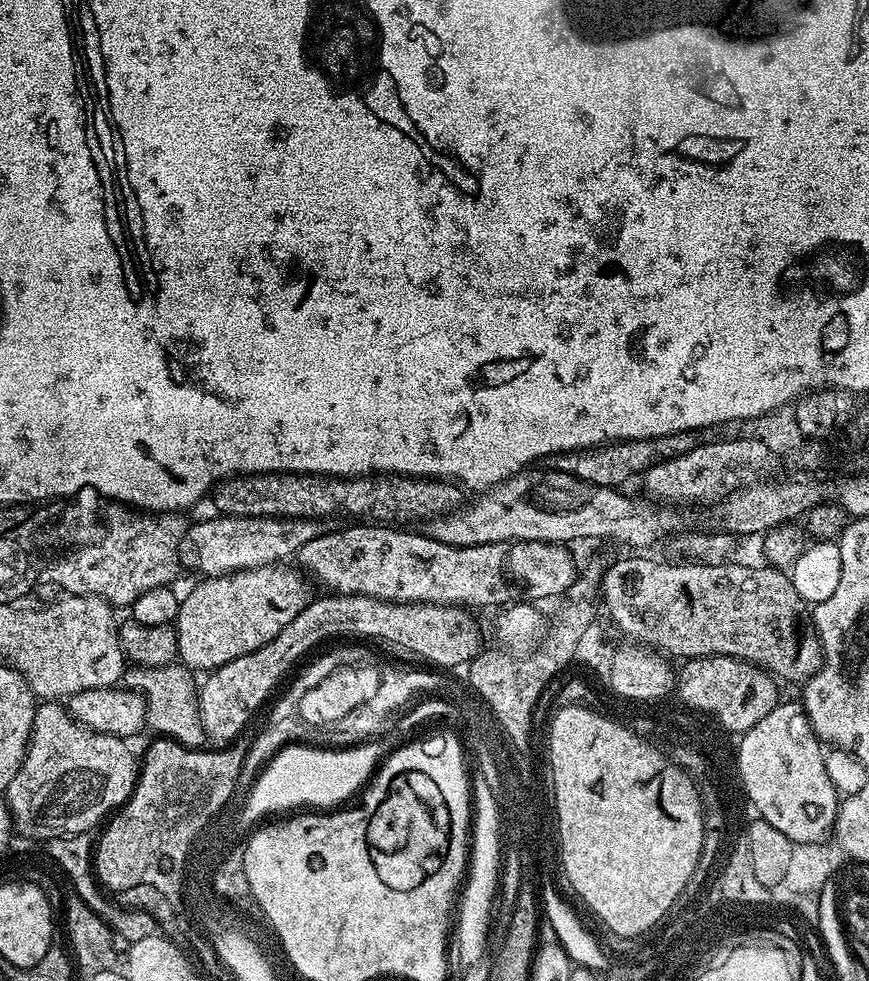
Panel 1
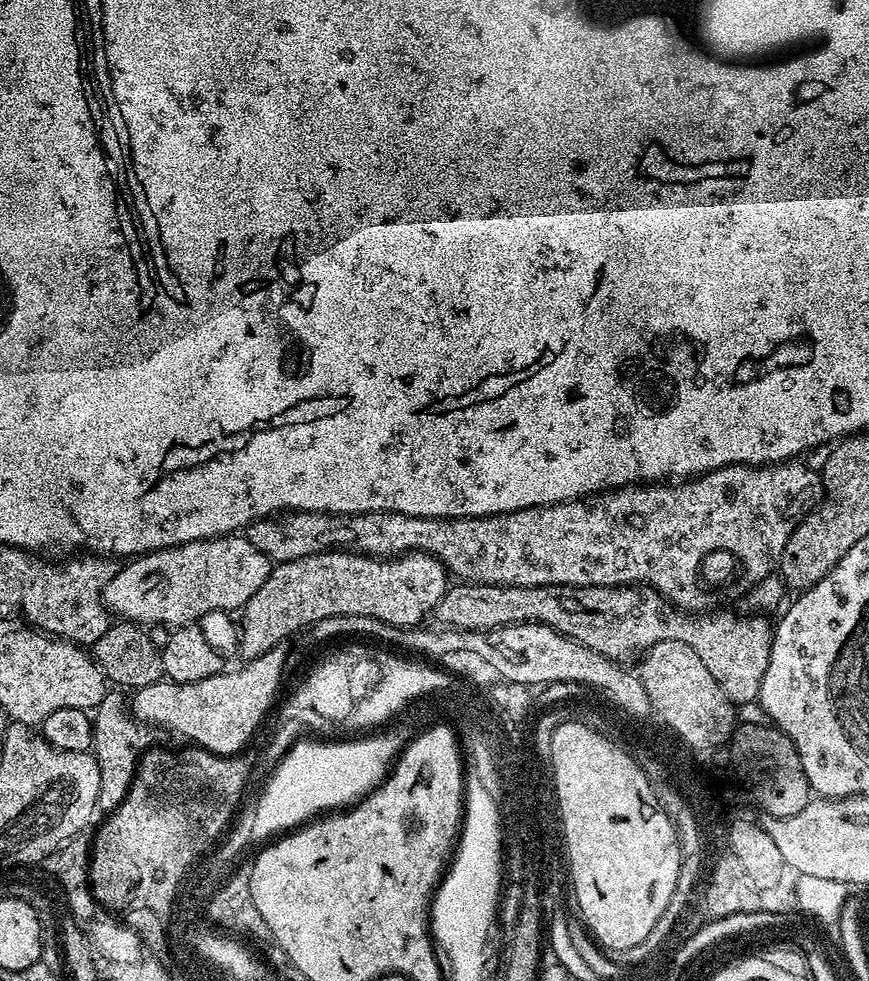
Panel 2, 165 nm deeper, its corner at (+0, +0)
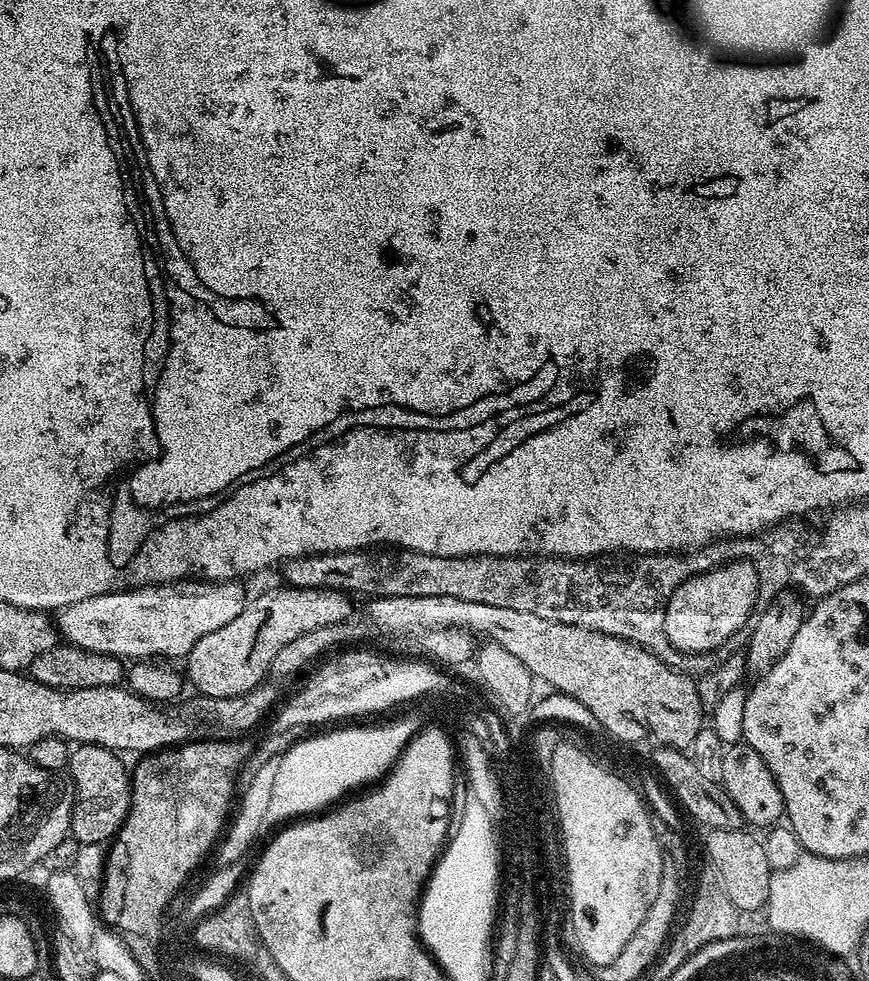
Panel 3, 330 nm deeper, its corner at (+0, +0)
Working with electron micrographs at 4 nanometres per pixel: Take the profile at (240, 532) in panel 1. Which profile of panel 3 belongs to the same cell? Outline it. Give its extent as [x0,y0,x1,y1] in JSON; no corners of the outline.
[58,578,246,662]

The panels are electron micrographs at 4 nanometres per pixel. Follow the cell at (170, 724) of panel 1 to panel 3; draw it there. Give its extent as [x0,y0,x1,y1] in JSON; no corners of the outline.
[67,744,132,845]

